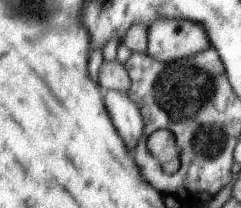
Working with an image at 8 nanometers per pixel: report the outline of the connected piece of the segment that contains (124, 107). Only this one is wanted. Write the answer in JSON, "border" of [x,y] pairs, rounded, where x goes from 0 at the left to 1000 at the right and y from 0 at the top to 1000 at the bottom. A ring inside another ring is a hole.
{"border":[[[448,433],[436,457],[448,534],[465,534],[465,572],[481,572],[481,620],[498,630],[498,649],[515,649],[515,688],[531,688],[531,707],[548,707],[548,726],[556,726],[556,707],[593,659],[602,611],[577,519],[535,476],[523,442]]]}

